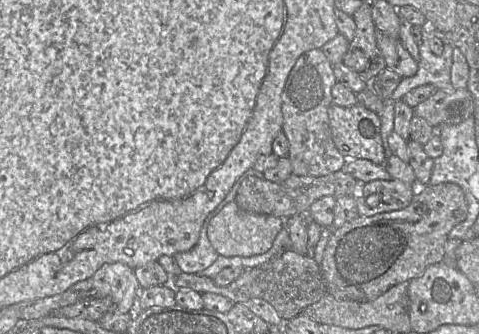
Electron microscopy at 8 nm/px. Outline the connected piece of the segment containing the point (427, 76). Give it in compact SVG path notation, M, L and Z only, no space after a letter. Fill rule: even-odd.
M426 20L422 26L421 45L418 46L420 55L418 70L415 75L401 79L391 99L402 100L406 93L426 84L433 85L437 90L453 92L455 89L450 80L450 72L454 47L445 33L437 30L430 21ZM433 37L443 41L443 52L439 56L432 53L429 47L429 42Z

